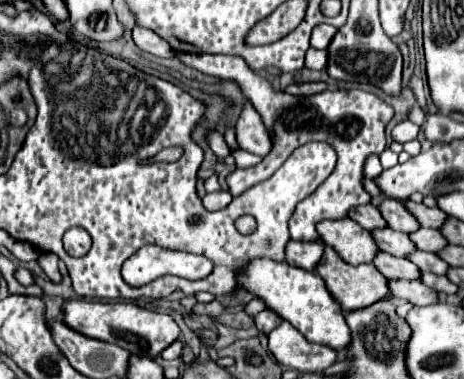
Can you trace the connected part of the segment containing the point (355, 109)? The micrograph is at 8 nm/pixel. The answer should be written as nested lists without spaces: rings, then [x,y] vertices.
[[[182,52],[182,54],[178,54],[178,58],[186,66],[190,66],[194,70],[200,70],[202,74],[216,76],[216,78],[234,78],[242,86],[244,96],[258,110],[258,114],[264,120],[264,126],[272,134],[274,150],[258,166],[246,168],[246,170],[236,168],[228,176],[226,182],[228,182],[230,194],[234,198],[244,194],[258,180],[270,178],[298,146],[304,146],[304,144],[314,142],[314,140],[324,140],[330,146],[334,146],[334,150],[338,154],[336,170],[322,182],[322,186],[318,186],[316,192],[312,192],[308,198],[304,198],[296,206],[296,210],[294,210],[294,214],[290,218],[290,236],[294,240],[314,242],[314,240],[320,238],[318,232],[316,232],[316,224],[320,220],[340,220],[340,218],[346,218],[348,212],[354,206],[370,204],[372,198],[364,190],[364,184],[362,184],[362,180],[364,180],[364,164],[366,164],[368,156],[372,156],[372,154],[380,156],[386,150],[384,128],[386,128],[388,120],[394,114],[392,106],[384,104],[378,96],[374,96],[370,92],[362,92],[362,90],[334,90],[334,92],[326,90],[322,94],[302,96],[302,98],[292,96],[292,94],[284,94],[284,92],[276,92],[276,90],[272,90],[268,80],[254,74],[246,66],[246,60],[240,58],[240,56]]]

